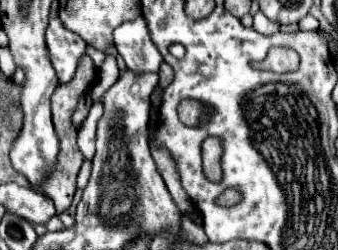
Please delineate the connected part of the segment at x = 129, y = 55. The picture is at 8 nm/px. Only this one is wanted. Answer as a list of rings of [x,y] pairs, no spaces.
[[[142,16],[120,24],[114,30],[114,44],[132,72],[136,74],[158,72],[162,56],[152,44],[150,34],[146,30],[146,20]]]

